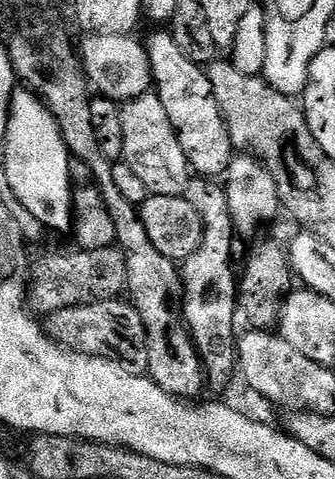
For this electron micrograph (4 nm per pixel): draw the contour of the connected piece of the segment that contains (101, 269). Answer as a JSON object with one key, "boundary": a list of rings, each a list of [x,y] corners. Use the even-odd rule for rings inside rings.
{"boundary":[[[116,245],[96,251],[55,251],[34,260],[29,271],[29,303],[40,316],[77,305],[93,305],[120,298],[127,290],[127,254]]]}

